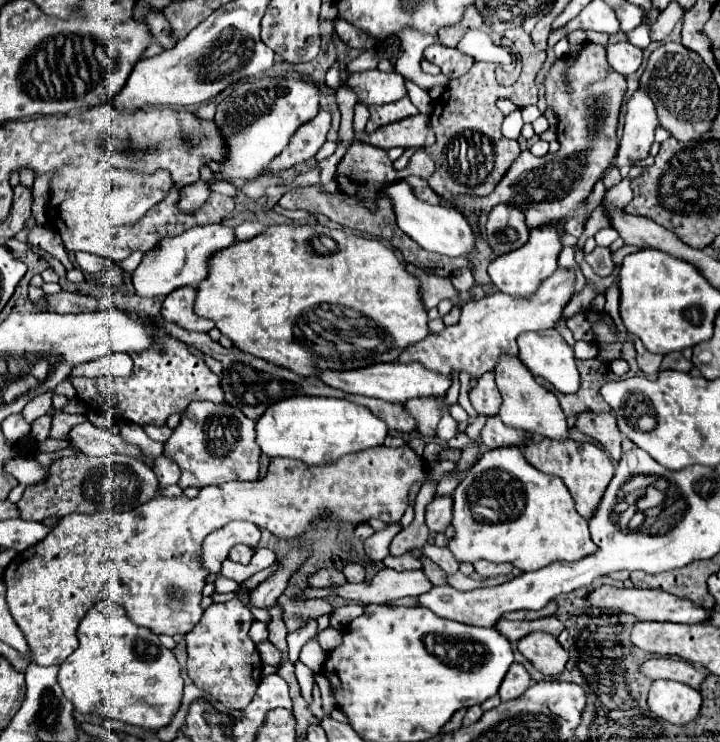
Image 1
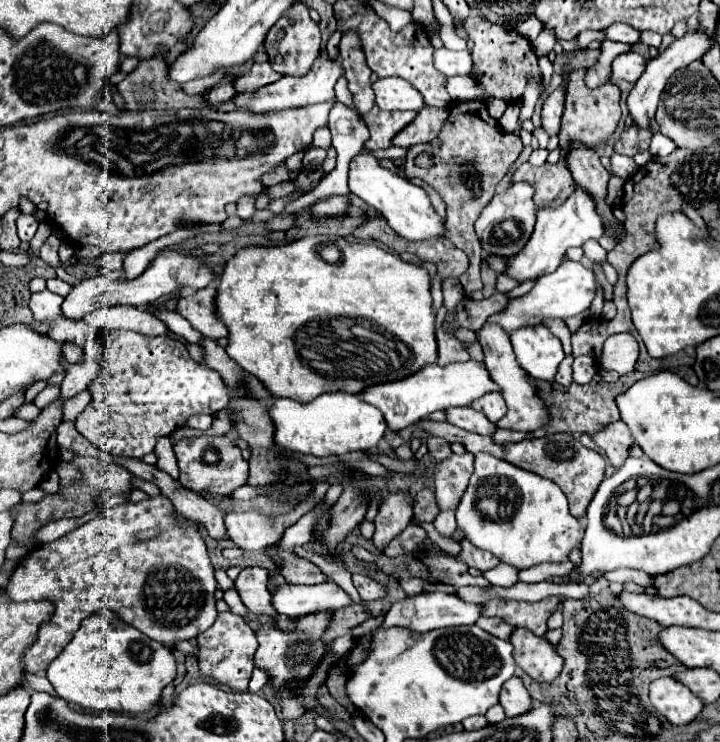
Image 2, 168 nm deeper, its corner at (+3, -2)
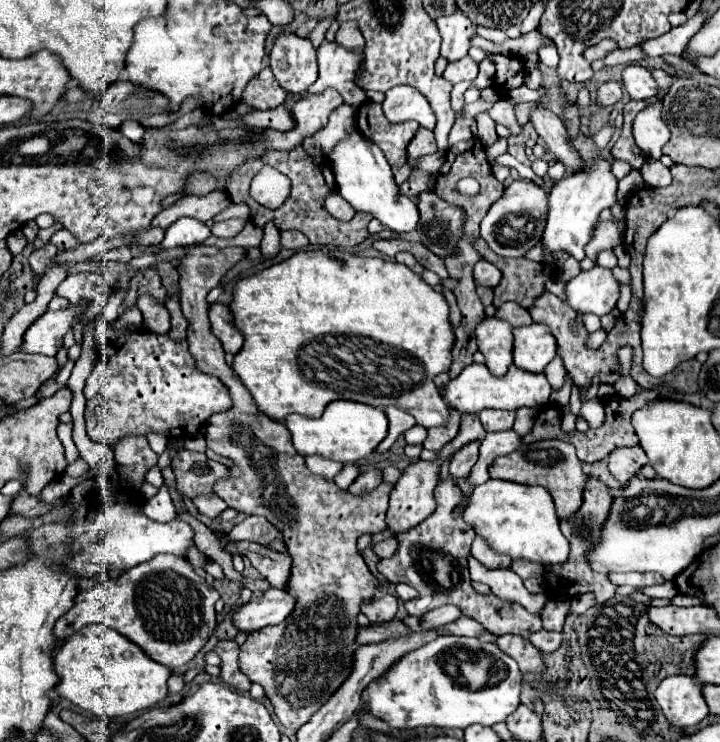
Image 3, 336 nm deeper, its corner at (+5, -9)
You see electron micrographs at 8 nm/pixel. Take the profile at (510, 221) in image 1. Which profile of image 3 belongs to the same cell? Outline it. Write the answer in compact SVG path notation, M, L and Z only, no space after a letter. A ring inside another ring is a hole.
M527 180L511 182L505 188L503 196L489 208L487 216L481 220L481 238L499 256L505 256L505 258L523 256L529 248L533 248L541 240L541 234L545 228L545 218L547 218L547 196L549 194L541 186L537 186L535 182L527 182ZM511 218L531 218L531 234L507 228ZM505 228L507 228L507 232L505 232Z

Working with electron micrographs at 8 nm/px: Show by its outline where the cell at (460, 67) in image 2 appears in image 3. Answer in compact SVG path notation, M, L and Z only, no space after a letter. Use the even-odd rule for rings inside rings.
M465 56L461 60L455 60L455 62L447 64L447 68L443 72L443 78L449 80L451 84L457 84L457 82L463 82L463 80L475 80L477 72L479 72L477 62L473 62L469 56Z

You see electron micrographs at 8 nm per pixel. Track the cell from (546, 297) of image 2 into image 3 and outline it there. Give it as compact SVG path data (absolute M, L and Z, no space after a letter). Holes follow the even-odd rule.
M595 266L565 284L565 304L577 314L603 316L611 312L619 298L619 282L611 270Z

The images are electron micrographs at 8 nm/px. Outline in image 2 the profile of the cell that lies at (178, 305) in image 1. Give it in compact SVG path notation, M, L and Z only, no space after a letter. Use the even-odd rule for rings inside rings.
M209 285L205 289L199 289L195 295L181 297L177 303L177 313L181 313L193 325L193 329L203 333L205 337L221 339L227 337L227 327L217 317L215 295L217 287Z

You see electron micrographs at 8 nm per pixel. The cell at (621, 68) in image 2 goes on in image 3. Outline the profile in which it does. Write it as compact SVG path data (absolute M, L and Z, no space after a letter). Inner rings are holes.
M631 64L623 70L623 88L629 92L633 100L649 100L657 94L657 84L651 72L643 66Z

